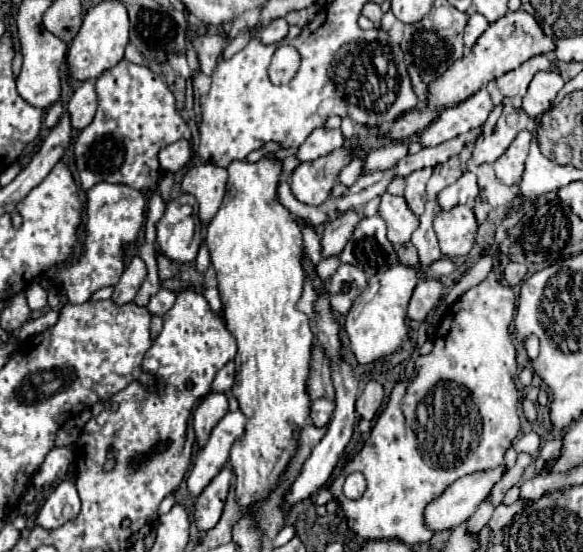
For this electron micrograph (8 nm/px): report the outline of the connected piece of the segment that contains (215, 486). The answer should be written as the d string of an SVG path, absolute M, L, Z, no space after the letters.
M226 464L220 474L204 488L204 492L196 498L196 526L202 532L208 532L210 528L214 528L222 516L224 510L224 502L226 502L226 494L230 488L230 480L234 478L232 468Z

